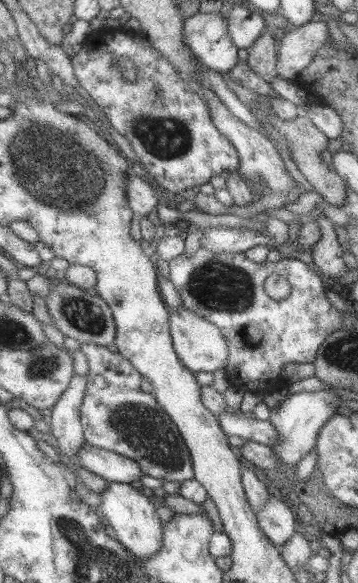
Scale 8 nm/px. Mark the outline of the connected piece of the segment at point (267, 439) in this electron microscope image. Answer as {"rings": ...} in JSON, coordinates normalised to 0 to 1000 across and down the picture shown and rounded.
{"rings":[[[626,705],[606,714],[615,734],[634,748],[668,748],[751,767],[768,760],[774,741],[746,720],[715,720],[701,712]]]}

